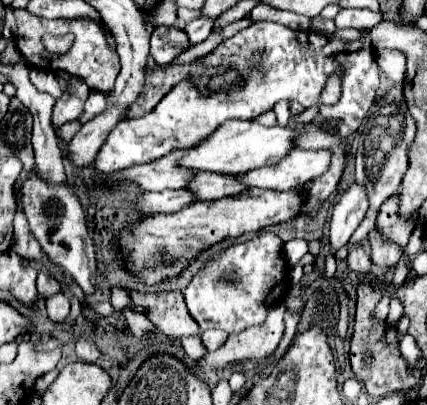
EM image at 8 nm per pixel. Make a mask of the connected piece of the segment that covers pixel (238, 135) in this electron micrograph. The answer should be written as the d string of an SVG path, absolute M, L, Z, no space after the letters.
M229 120L221 124L209 138L201 140L195 148L191 148L183 160L181 166L197 168L197 170L211 170L211 172L229 172L229 174L243 174L253 168L261 168L267 164L275 164L275 160L283 160L287 152L295 150L295 144L291 144L291 136L295 134L295 126L261 126L255 120L241 122L241 120Z

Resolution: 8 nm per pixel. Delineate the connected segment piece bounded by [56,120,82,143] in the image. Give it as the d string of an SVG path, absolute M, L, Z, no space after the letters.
M78 120L70 121L56 131L56 136L69 143L81 127L82 125Z

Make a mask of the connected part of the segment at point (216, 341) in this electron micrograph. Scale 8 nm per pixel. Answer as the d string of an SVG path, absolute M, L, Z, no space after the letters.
M205 330L205 332L201 334L201 340L203 340L203 346L205 346L207 350L217 350L219 346L225 344L227 334L221 332L221 330Z

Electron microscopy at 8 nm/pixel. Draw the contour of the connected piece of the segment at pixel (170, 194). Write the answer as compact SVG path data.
M189 188L183 190L163 190L163 192L149 192L143 196L139 202L137 210L147 212L147 214L169 214L169 212L179 212L179 208L187 208L195 202L193 192Z

